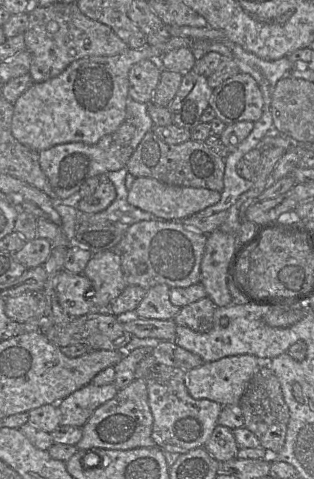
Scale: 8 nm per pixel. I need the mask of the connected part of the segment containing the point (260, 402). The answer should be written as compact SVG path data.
M262 364L254 374L238 404L244 417L244 427L255 434L260 446L268 453L278 453L285 443L290 413L279 379L267 364Z

